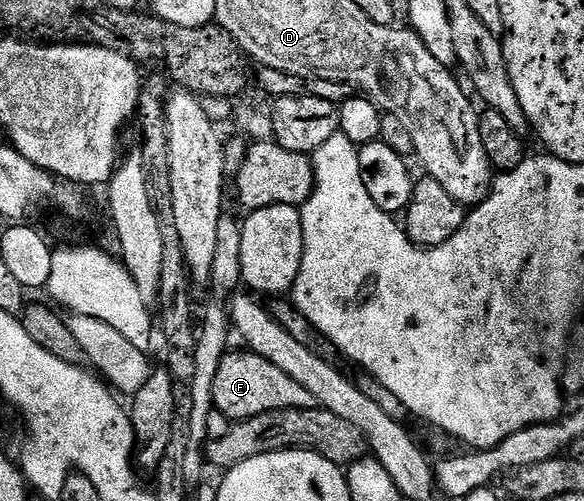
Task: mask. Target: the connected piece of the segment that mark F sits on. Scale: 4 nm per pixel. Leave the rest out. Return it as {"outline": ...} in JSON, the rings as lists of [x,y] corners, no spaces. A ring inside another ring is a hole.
{"outline":[[[250,350],[243,352],[228,351],[217,366],[216,378],[212,386],[212,402],[214,411],[225,414],[228,420],[244,420],[257,414],[265,414],[269,410],[289,410],[290,408],[309,408],[313,401],[303,386],[297,386],[289,374],[277,370],[271,362],[265,362]]]}

